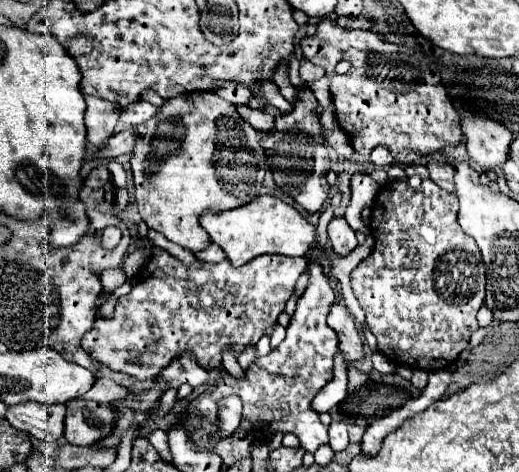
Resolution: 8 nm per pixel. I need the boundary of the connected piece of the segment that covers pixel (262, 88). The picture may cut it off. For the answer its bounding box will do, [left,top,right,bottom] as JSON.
[251,81,291,111]

